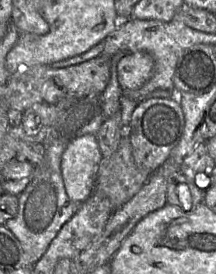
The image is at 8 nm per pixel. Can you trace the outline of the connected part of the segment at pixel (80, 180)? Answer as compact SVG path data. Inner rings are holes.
M95 135L73 139L61 157L61 174L68 197L77 205L93 192L102 154Z

